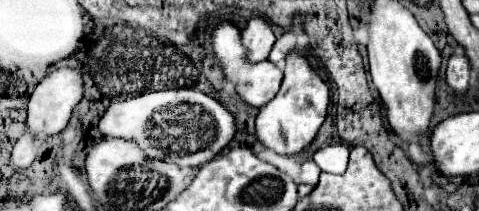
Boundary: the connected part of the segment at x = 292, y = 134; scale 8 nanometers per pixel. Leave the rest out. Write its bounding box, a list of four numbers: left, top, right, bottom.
[256,49,330,155]

